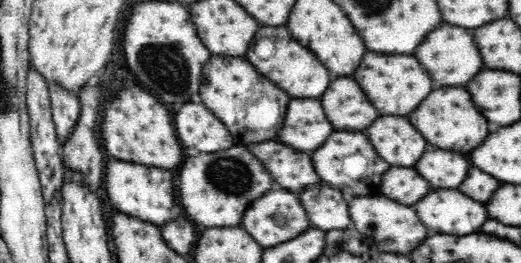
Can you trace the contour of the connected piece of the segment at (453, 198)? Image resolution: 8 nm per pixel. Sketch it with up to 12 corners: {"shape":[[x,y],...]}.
{"shape":[[458,189],[414,207],[438,233],[476,233],[486,207]]}

